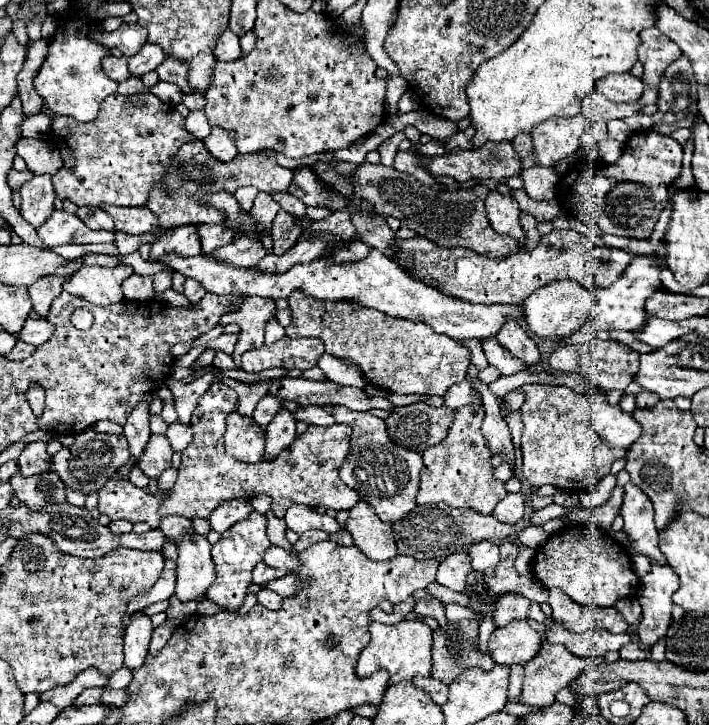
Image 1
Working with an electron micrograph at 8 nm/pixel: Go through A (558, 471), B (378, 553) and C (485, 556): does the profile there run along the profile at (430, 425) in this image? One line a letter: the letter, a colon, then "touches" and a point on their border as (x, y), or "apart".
A: apart
B: apart
C: apart

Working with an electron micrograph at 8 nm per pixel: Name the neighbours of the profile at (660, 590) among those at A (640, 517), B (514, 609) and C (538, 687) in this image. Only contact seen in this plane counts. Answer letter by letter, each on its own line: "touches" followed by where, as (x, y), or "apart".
A: touches (657, 561)
B: apart
C: apart

